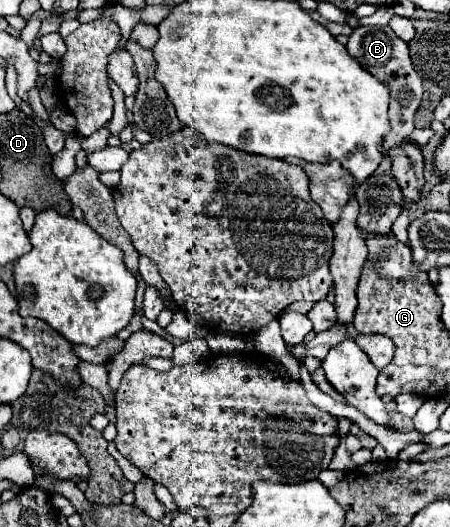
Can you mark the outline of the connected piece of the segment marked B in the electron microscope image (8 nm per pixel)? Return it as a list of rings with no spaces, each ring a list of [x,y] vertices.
[[[363,25],[363,27],[357,27],[351,33],[349,43],[347,43],[347,51],[349,51],[351,57],[355,57],[361,63],[361,67],[365,71],[375,75],[391,91],[391,103],[389,103],[391,129],[383,137],[383,149],[391,151],[391,149],[399,147],[401,141],[407,139],[411,135],[411,131],[415,129],[413,115],[415,115],[415,111],[417,111],[417,107],[421,103],[421,95],[423,95],[423,83],[421,83],[421,77],[417,75],[417,71],[411,65],[409,47],[407,47],[405,41],[401,41],[391,31],[391,27],[373,29],[373,25]]]

